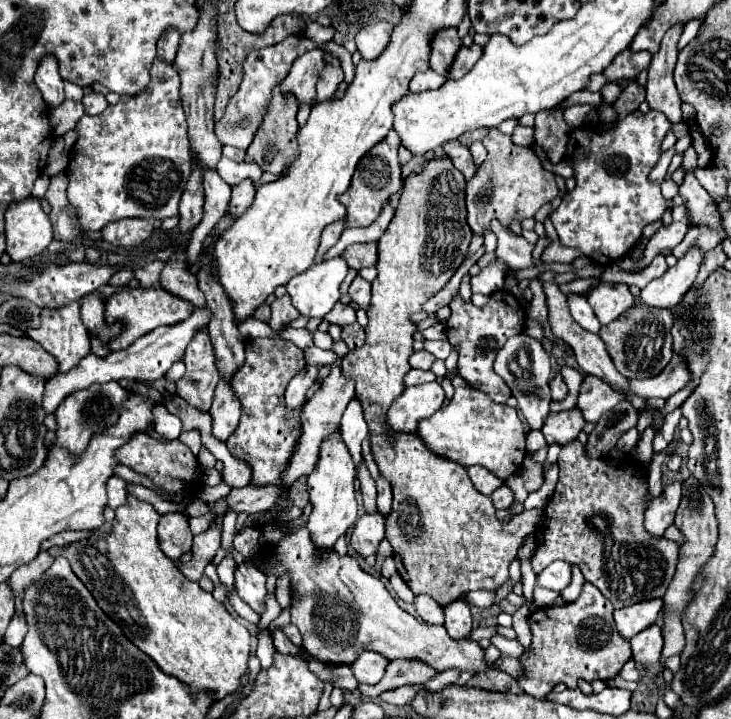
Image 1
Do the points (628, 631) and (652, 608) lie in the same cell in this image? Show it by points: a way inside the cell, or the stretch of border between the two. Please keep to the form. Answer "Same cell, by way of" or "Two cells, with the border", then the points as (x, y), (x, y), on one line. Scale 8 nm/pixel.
Same cell, by way of (634, 612)

